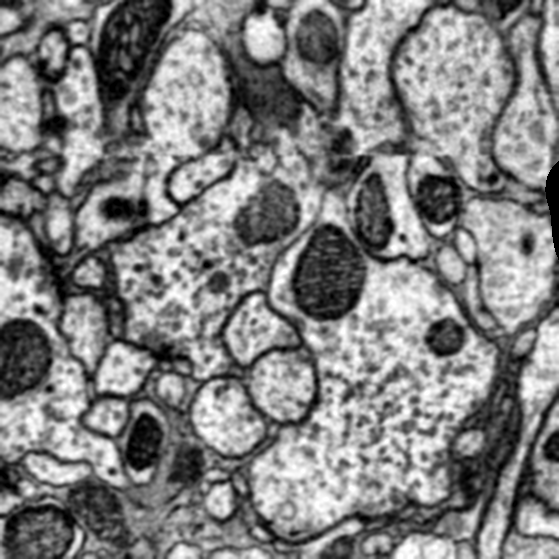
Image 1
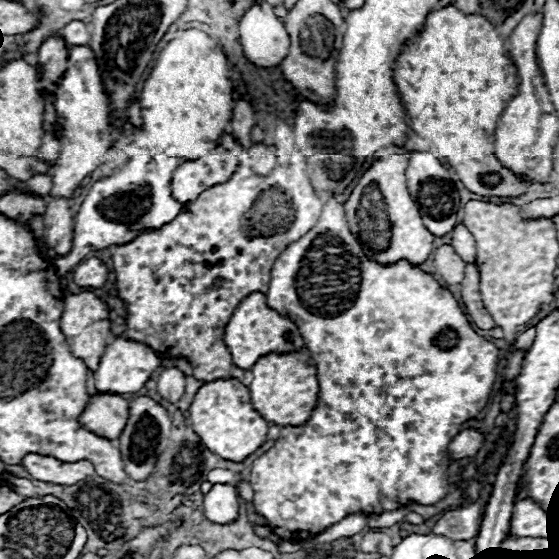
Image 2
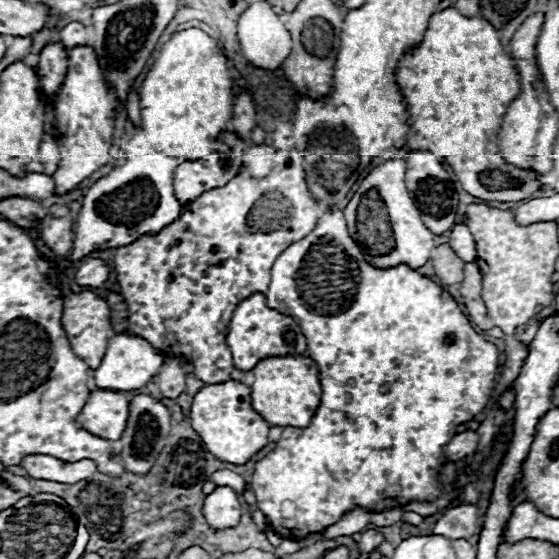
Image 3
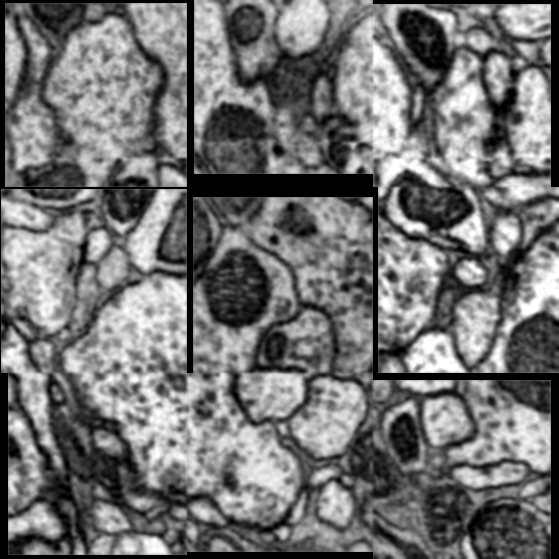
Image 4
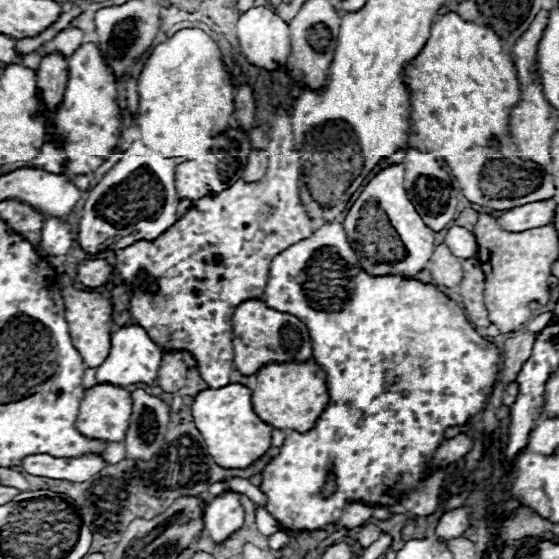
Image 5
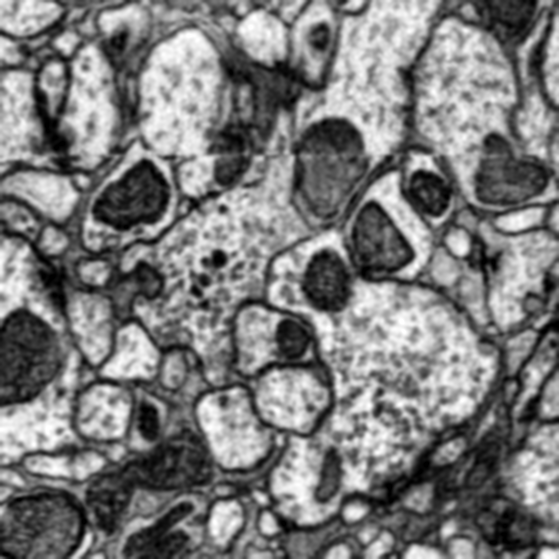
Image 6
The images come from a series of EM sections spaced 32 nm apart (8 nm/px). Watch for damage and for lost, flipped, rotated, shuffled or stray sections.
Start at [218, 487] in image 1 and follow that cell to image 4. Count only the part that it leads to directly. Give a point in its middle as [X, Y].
[335, 505]

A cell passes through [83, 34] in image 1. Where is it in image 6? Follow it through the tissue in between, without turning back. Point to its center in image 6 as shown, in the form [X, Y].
[65, 43]

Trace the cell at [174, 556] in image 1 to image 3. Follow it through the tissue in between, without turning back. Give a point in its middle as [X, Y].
[195, 558]

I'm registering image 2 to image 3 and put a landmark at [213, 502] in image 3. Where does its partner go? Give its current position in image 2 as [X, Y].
[213, 502]

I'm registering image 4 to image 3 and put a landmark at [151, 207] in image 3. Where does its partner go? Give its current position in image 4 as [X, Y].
[412, 207]

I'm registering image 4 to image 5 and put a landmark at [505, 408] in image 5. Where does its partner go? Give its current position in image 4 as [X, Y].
[60, 404]

